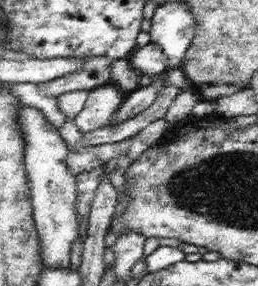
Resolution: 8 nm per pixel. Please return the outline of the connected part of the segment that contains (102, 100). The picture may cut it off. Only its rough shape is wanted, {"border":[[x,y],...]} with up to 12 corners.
{"border":[[117,86],[92,89],[74,118],[82,133],[107,127],[124,99]]}

